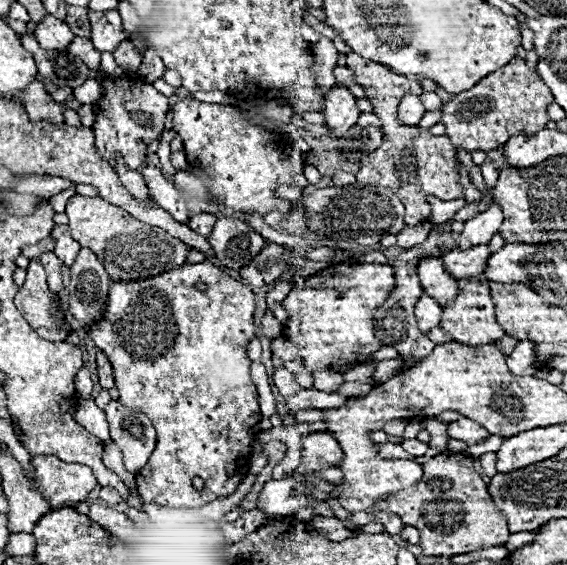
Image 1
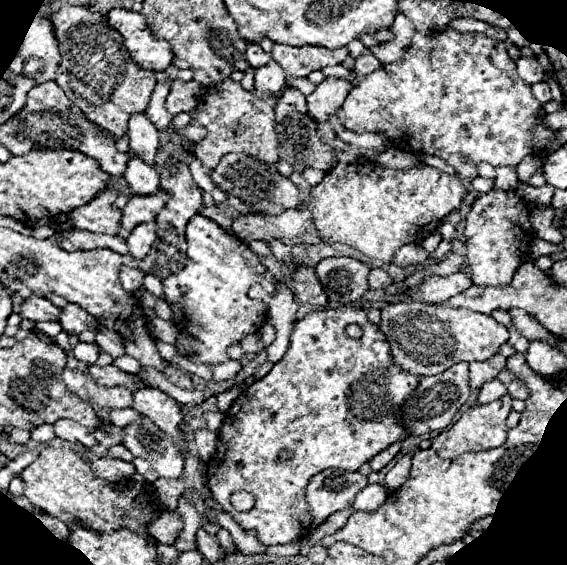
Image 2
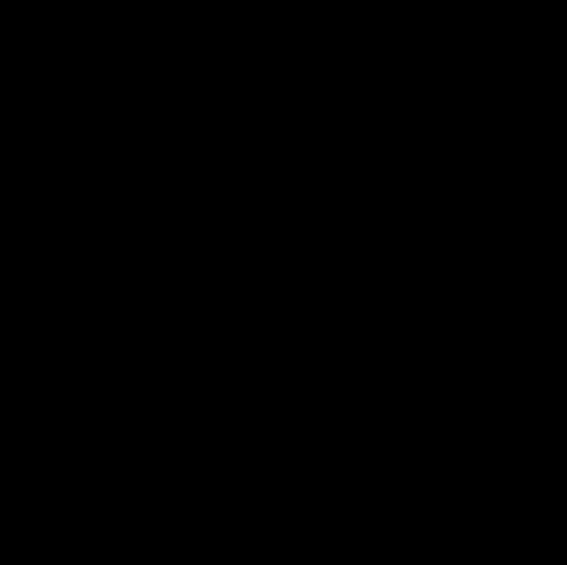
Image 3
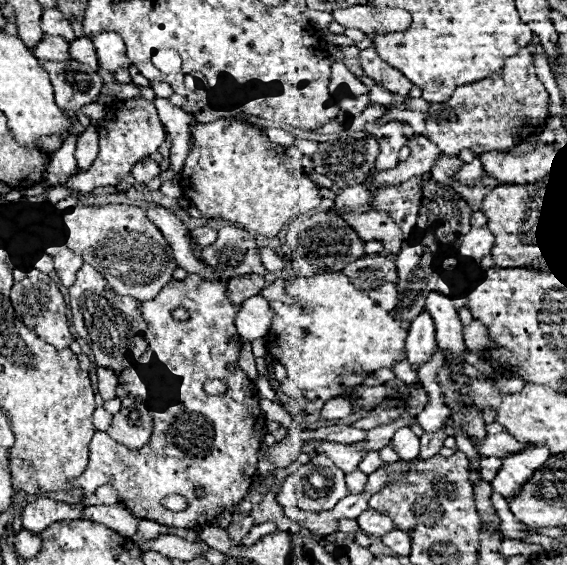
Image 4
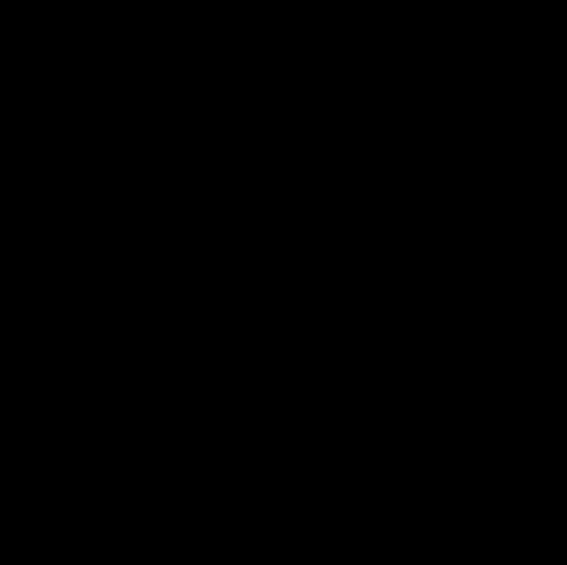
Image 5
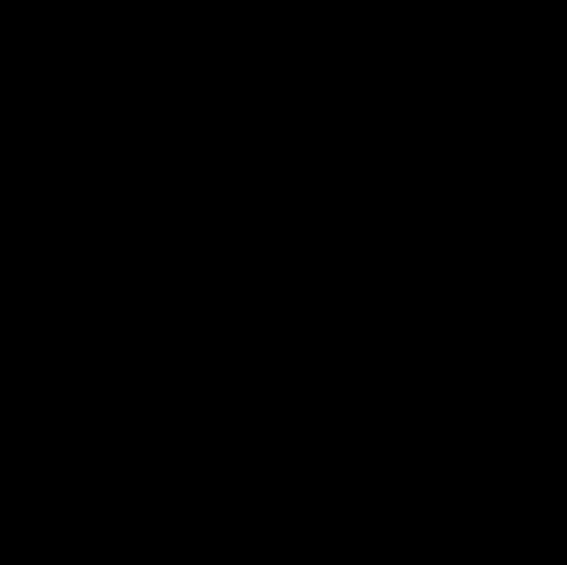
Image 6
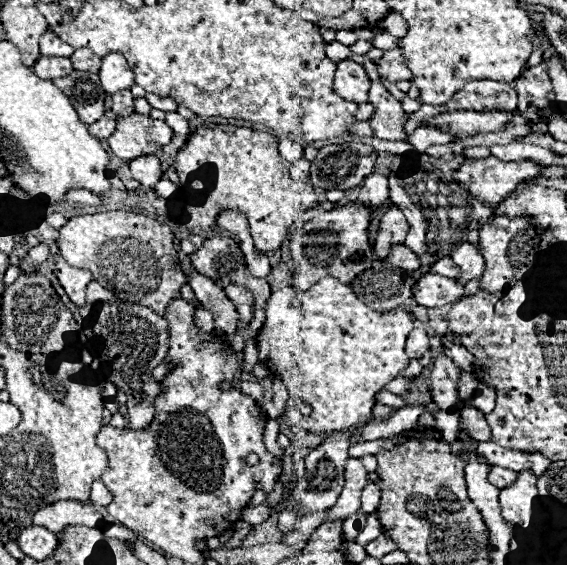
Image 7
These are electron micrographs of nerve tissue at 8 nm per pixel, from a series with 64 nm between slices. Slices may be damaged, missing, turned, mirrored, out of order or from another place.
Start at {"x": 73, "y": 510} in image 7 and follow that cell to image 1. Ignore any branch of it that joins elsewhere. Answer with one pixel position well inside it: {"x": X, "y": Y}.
{"x": 26, "y": 507}

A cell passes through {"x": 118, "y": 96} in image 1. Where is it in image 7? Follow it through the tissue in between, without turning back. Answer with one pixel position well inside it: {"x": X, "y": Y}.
{"x": 135, "y": 136}

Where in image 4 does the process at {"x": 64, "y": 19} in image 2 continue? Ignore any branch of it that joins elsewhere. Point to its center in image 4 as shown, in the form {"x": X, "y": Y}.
{"x": 526, "y": 222}

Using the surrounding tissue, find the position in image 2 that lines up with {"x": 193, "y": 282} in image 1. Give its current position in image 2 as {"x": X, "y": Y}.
{"x": 359, "y": 331}

